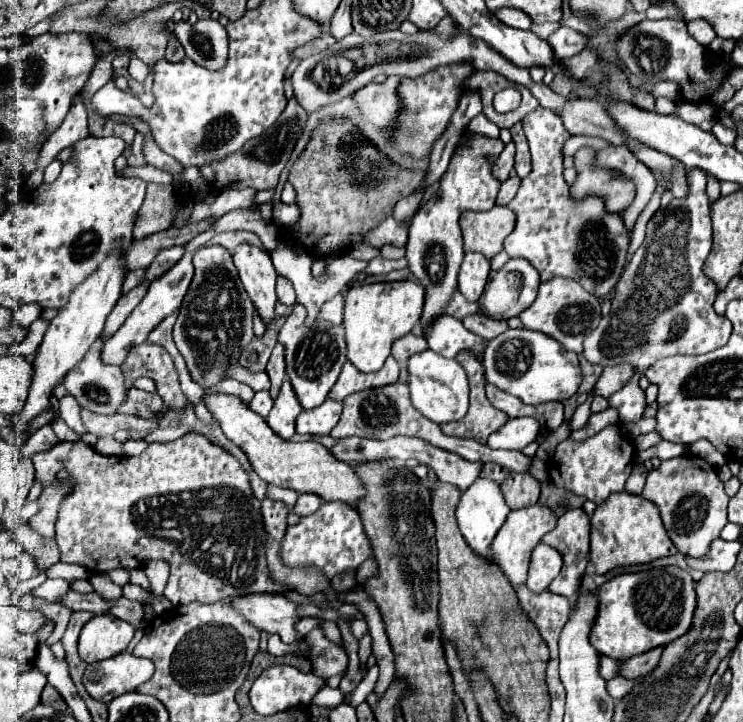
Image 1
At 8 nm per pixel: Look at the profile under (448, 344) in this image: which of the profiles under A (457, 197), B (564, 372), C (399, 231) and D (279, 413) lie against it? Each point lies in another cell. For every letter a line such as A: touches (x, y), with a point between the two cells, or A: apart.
A: touches (433, 319)
B: touches (483, 350)
C: apart
D: apart

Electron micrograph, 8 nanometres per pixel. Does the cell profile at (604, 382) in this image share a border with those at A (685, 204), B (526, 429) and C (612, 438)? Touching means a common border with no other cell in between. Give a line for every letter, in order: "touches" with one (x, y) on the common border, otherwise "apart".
A: touches (620, 363)
B: apart
C: apart

